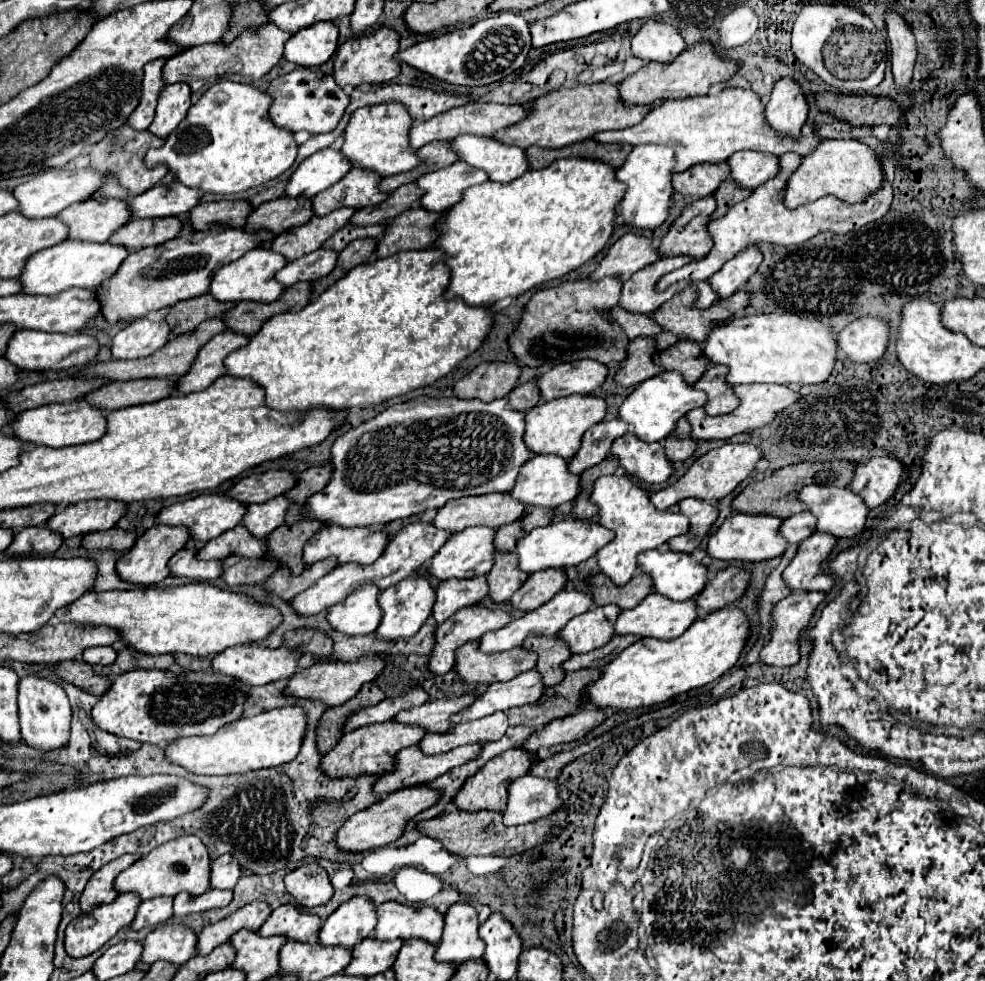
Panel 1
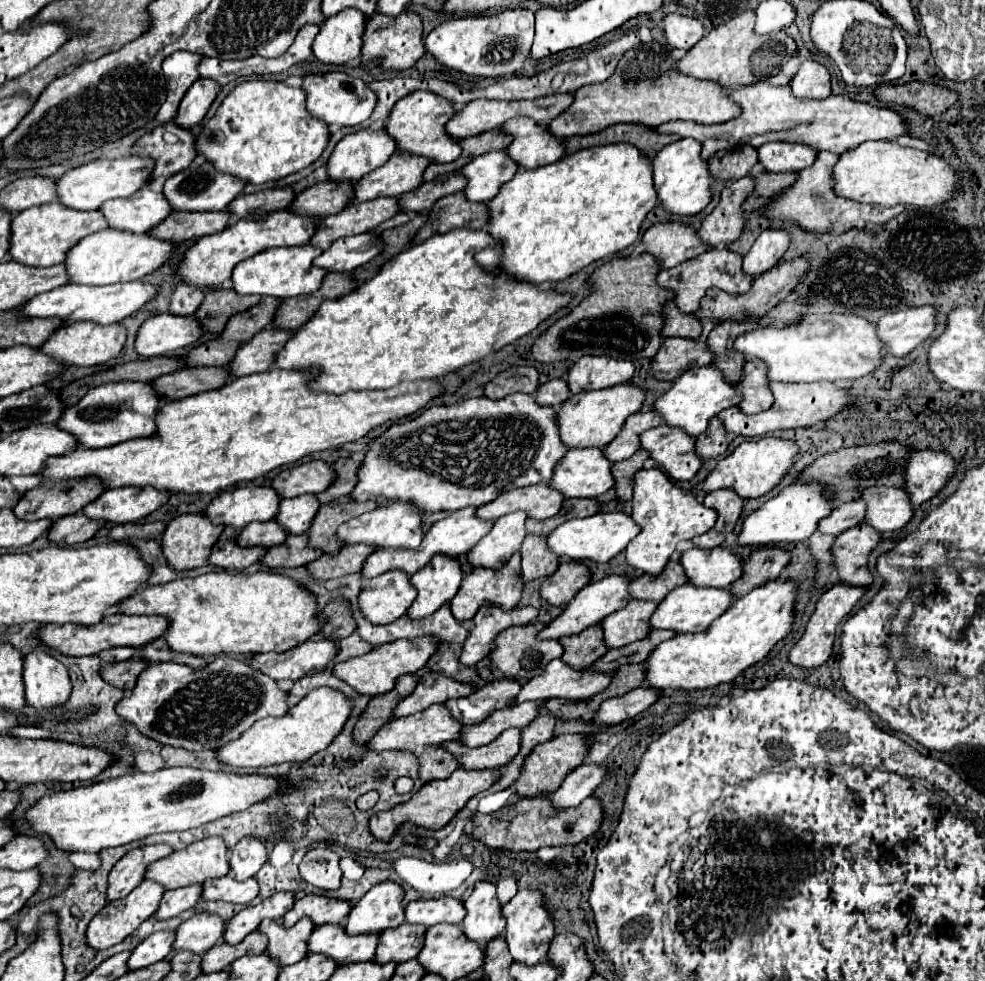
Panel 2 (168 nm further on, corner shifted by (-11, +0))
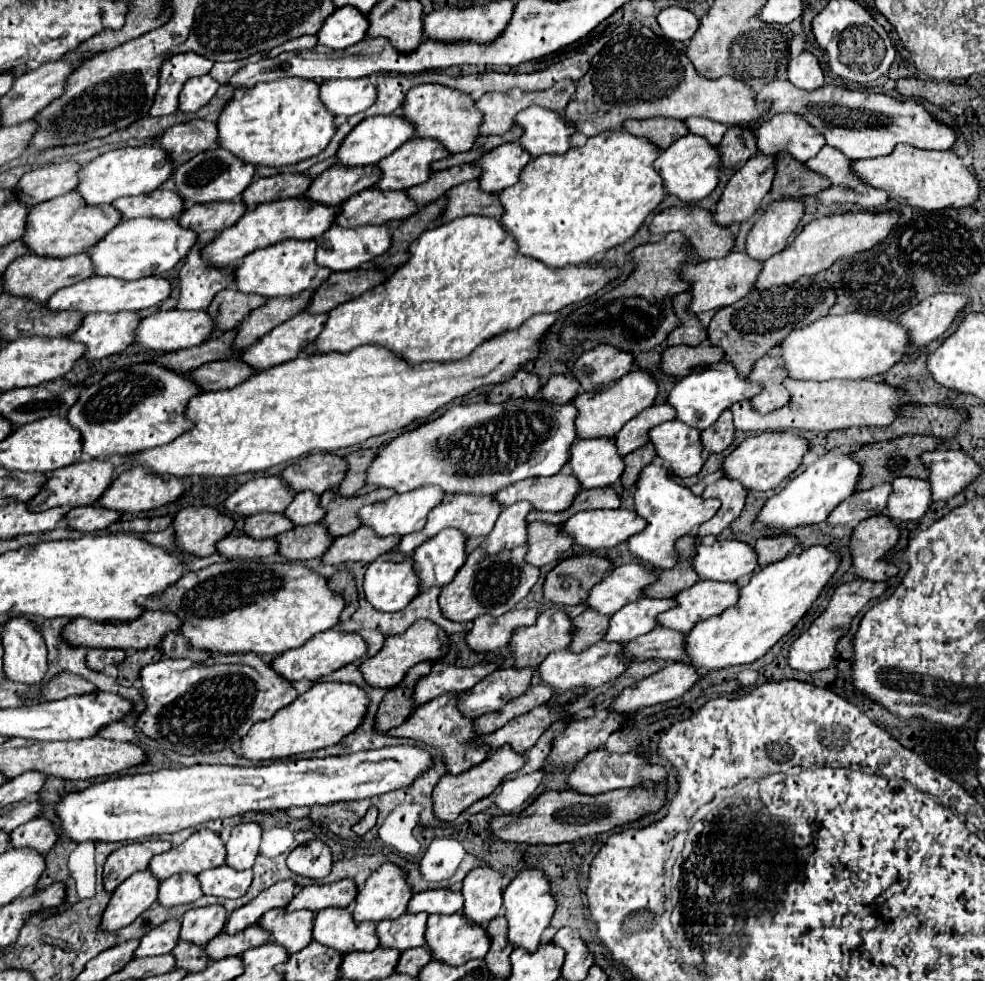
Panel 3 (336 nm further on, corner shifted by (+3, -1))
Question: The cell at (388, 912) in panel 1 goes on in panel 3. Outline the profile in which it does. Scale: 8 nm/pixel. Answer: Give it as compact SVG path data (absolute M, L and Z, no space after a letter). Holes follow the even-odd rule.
M442 887L442 889L426 889L422 893L416 893L410 903L408 903L408 911L410 913L456 913L460 911L464 905L464 897L458 891L452 891L450 887Z

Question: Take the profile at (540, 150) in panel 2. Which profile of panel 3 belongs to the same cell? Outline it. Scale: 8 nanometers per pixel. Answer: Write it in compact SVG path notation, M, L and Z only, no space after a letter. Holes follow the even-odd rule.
M540 105L520 111L516 115L516 125L524 127L520 145L524 145L532 157L540 157L544 153L566 153L570 149L570 137L576 133L576 127L564 117L564 113L556 113Z

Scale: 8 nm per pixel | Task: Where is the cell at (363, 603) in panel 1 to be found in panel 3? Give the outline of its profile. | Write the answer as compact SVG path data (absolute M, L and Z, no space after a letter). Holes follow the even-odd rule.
M378 557L366 569L366 599L380 611L402 611L418 593L420 579L414 571L414 559L390 561Z

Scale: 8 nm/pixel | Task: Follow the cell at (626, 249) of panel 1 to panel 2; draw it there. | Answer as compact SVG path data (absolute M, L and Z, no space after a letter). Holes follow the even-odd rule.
M678 222L650 226L642 236L642 244L644 252L654 256L662 270L674 268L676 264L708 250L708 246L698 240L696 232Z

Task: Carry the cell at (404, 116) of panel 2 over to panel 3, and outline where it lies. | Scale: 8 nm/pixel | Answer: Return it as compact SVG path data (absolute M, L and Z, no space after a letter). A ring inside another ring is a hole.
M418 85L408 91L402 109L404 117L416 125L416 137L438 139L450 153L472 149L480 137L480 123L484 115L476 109L474 99L464 91L446 85Z

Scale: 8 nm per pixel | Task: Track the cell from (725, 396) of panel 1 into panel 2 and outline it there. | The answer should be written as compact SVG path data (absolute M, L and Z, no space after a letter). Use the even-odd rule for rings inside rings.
M748 360L744 362L744 376L734 386L736 392L742 396L742 402L738 404L740 412L744 414L758 414L772 406L774 398L768 390L766 380L766 366L760 360Z

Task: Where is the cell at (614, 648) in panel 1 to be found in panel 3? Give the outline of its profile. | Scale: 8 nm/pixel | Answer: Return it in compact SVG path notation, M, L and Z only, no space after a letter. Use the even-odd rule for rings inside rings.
M656 627L652 633L642 635L626 645L626 653L636 657L636 661L646 659L668 659L668 661L684 661L686 659L686 635Z

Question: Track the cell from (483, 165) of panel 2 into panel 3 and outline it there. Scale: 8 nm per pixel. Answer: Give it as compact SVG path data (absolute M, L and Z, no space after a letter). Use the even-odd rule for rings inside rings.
M506 143L496 147L494 151L482 155L476 165L482 167L480 185L488 193L498 193L510 185L516 185L520 179L520 171L530 161L530 153L516 143Z

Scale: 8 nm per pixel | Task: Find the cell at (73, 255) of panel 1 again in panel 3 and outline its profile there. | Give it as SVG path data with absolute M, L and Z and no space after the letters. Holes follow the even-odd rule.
M126 219L92 247L92 265L96 275L112 275L120 279L158 275L176 267L176 263L190 253L196 241L198 235L180 227L178 219Z

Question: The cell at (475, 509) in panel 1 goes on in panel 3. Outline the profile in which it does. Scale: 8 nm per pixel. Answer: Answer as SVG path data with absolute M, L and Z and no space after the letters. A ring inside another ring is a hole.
M556 473L552 477L532 477L508 485L496 493L496 499L504 507L516 501L532 501L538 511L566 511L580 489L580 481L574 475Z

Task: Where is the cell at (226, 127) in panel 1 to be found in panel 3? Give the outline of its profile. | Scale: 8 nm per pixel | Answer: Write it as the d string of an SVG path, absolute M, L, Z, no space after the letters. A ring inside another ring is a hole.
M286 77L260 83L240 99L224 107L218 121L220 145L230 149L242 161L254 165L290 165L310 159L326 149L336 133L334 115L320 99L320 83L302 77Z

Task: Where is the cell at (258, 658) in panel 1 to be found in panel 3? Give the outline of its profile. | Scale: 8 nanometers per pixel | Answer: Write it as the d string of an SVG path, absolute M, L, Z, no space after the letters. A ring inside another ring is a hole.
M330 629L330 631L324 631L324 633L318 633L312 641L308 641L306 645L298 647L298 649L290 649L282 655L278 655L272 663L272 667L282 675L286 677L288 681L300 681L300 679L310 679L310 681L316 681L320 677L326 677L330 675L332 671L348 665L348 663L354 663L358 661L360 657L366 655L366 641L362 639L362 635L358 633L342 633L338 629Z

